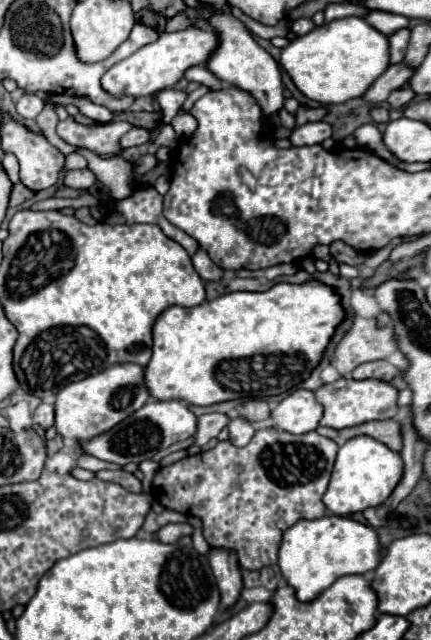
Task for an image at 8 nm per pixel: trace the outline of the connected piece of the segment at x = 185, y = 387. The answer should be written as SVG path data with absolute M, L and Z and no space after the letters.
M278 283L268 291L262 293L248 293L248 291L238 291L238 293L226 293L222 297L216 297L214 301L204 301L196 307L168 307L166 311L160 313L160 317L156 319L154 327L152 327L152 359L150 363L144 367L144 383L146 389L150 391L150 395L158 401L170 401L170 399L180 399L186 401L190 405L214 405L220 401L230 401L230 399L264 399L270 395L280 395L286 391L292 391L294 387L298 387L304 379L310 377L310 371L318 365L336 325L344 319L344 309L340 307L340 297L326 285L322 283L304 283L304 285L290 285L290 283Z

